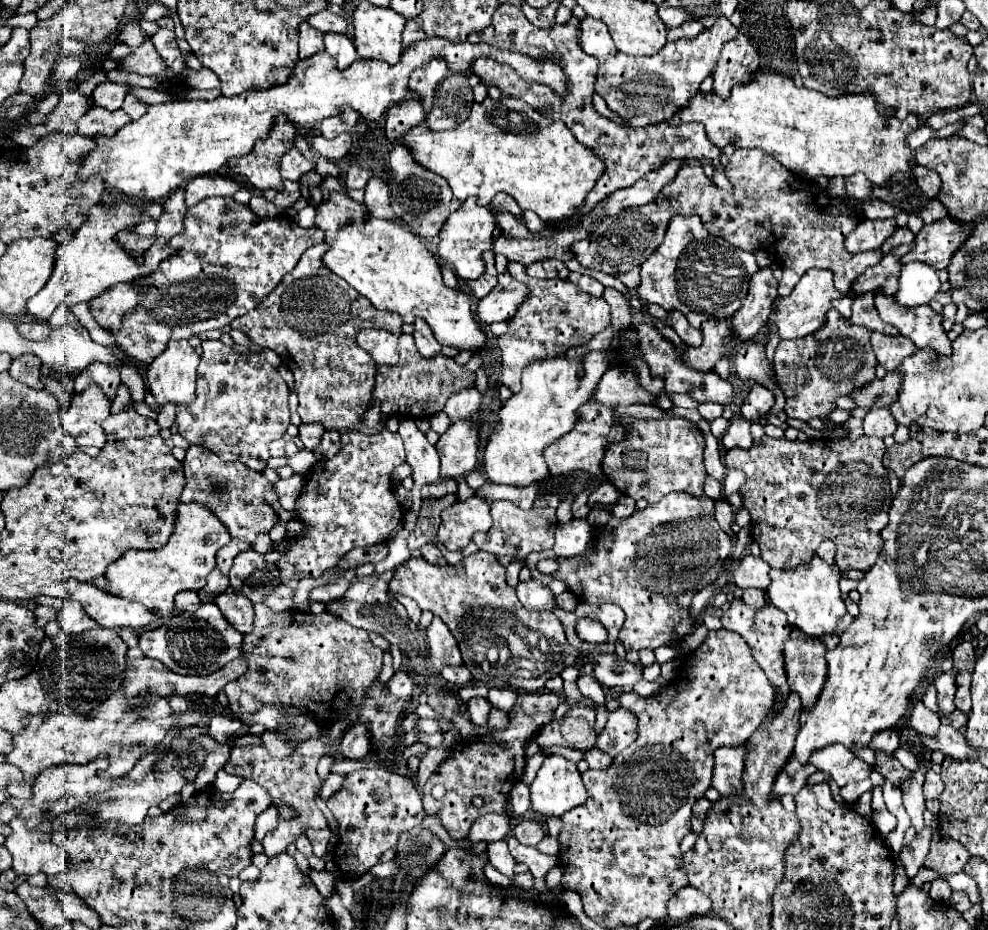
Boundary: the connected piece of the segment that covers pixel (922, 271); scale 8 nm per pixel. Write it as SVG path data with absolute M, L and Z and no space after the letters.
M907 263L901 267L895 301L907 309L927 305L939 291L939 285L941 283L933 267L925 263Z

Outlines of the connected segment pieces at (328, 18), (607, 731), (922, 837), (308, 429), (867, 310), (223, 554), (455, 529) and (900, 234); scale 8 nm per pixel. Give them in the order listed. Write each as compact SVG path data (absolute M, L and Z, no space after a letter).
M327 9L321 11L321 13L311 15L311 17L307 19L307 23L309 23L311 27L315 27L317 31L321 31L321 33L327 33L327 31L345 33L345 29L347 29L345 19L339 17L339 15L335 15L335 13L331 13L331 11L327 11Z
M615 709L609 713L607 725L597 739L597 749L603 749L611 757L621 753L637 739L637 719L629 709Z
M925 826L923 831L920 831L909 844L902 846L899 857L901 857L901 863L905 867L905 873L907 873L910 879L924 865L929 853L933 833L929 827Z
M309 423L309 425L299 427L299 437L307 449L315 449L323 433L325 433L325 427L321 423Z
M865 293L865 297L855 297L851 323L867 327L869 331L881 331L881 333L887 333L887 335L897 335L897 329L893 329L891 325L887 325L879 319L871 293Z
M235 539L235 541L231 541L231 543L227 543L225 547L221 547L219 549L219 553L217 553L217 563L221 565L221 569L225 569L225 573L231 569L231 563L233 563L233 559L239 555L239 553L243 553L243 551L247 551L251 545L247 543L247 541L241 541L241 539Z
M471 497L467 501L457 501L449 509L445 509L441 517L445 523L439 529L439 541L449 551L465 549L469 545L473 533L491 529L489 503L479 497Z
M899 227L883 245L881 245L881 251L887 255L887 253L891 253L897 245L903 245L903 243L913 243L913 239L915 239L915 235L907 229L907 227Z

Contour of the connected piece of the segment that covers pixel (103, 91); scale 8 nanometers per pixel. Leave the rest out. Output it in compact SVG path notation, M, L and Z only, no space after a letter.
M105 81L95 87L93 101L95 105L101 105L105 109L119 109L127 93L129 93L129 85L117 85L117 83Z

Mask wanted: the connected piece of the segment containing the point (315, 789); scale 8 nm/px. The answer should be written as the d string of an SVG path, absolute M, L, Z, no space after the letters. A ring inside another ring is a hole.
M309 739L303 741L296 749L285 759L273 759L265 753L265 749L261 749L261 745L243 745L243 747L233 747L231 755L225 763L225 771L229 775L237 775L241 779L253 779L257 781L263 789L267 789L267 793L273 799L281 799L287 805L291 805L297 815L291 819L277 819L277 827L273 831L269 831L263 839L263 853L271 859L279 853L285 853L285 849L295 843L295 839L299 835L305 835L307 829L327 829L327 819L325 815L317 809L315 799L321 791L321 779L317 775L317 763L322 756L329 753L329 746L322 739Z

